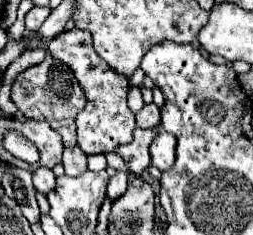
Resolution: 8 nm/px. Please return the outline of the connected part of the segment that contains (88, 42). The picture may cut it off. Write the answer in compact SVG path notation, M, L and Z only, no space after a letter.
M72 29L62 31L48 43L48 51L54 59L66 63L72 73L76 75L80 87L86 93L86 107L78 113L78 147L86 155L94 153L110 153L120 145L126 145L132 141L132 131L136 129L136 119L130 113L126 105L128 95L128 79L114 69L110 69L92 47L92 37L84 29Z

